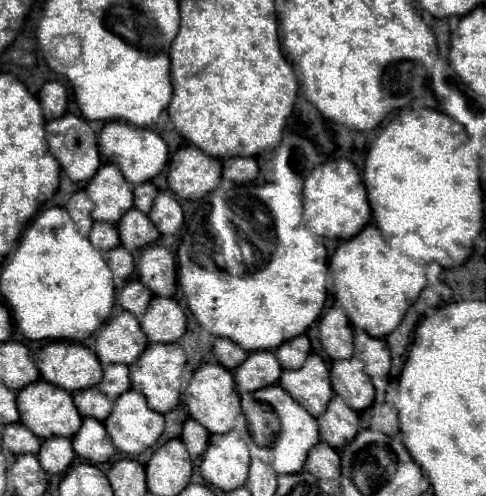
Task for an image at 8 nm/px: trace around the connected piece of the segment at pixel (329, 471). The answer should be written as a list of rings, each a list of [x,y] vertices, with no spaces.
[[[324,440],[314,444],[308,452],[308,462],[306,468],[316,476],[316,478],[326,478],[326,480],[336,480],[338,476],[338,466],[340,466],[340,456],[338,452],[328,446]]]

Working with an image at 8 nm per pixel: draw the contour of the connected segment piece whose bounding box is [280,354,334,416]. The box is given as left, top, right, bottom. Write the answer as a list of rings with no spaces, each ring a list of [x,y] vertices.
[[[310,354],[306,364],[298,370],[284,370],[280,386],[302,404],[312,416],[320,416],[332,398],[332,386],[328,378],[328,368],[324,360],[316,354]]]

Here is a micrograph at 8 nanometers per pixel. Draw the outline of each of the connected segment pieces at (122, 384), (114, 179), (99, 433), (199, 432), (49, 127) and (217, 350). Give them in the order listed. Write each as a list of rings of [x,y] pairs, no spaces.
[[[106,364],[104,366],[104,378],[98,384],[98,390],[108,398],[114,400],[118,394],[122,394],[128,388],[128,374],[126,366],[122,364]]]
[[[102,164],[102,168],[94,174],[94,180],[88,182],[86,192],[94,202],[94,220],[118,222],[120,216],[132,206],[128,182],[122,172],[118,172],[116,164]]]
[[[82,420],[82,428],[72,436],[72,448],[88,462],[102,462],[112,456],[114,446],[100,420]]]
[[[186,418],[184,422],[184,430],[182,430],[182,438],[184,438],[184,444],[188,448],[188,452],[192,456],[198,456],[204,452],[206,448],[206,440],[208,440],[208,430],[196,422],[194,418]]]
[[[62,114],[46,122],[46,140],[50,154],[72,180],[88,180],[100,166],[96,134],[86,120],[74,114]]]
[[[216,338],[216,342],[214,342],[214,356],[216,356],[216,360],[218,360],[224,368],[234,370],[234,368],[238,368],[238,366],[246,360],[248,352],[242,350],[242,348],[238,348],[238,344],[234,344],[232,340]]]

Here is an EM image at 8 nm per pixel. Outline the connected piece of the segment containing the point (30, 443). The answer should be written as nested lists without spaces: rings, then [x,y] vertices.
[[[14,422],[14,424],[8,424],[4,428],[4,436],[2,436],[4,444],[14,452],[32,452],[36,454],[38,448],[40,448],[40,438],[34,436],[22,422]]]

